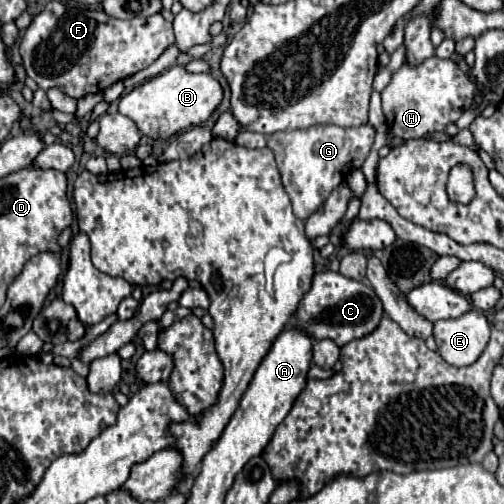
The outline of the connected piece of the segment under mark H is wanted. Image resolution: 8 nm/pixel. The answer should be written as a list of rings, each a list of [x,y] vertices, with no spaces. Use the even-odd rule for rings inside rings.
[[[433,55],[419,65],[405,63],[401,69],[397,69],[391,75],[389,85],[381,91],[381,97],[383,97],[383,113],[385,113],[387,133],[391,139],[401,139],[401,141],[427,139],[429,133],[445,133],[445,127],[449,123],[455,123],[471,107],[471,103],[475,99],[475,87],[469,81],[469,77],[451,59],[439,59]]]

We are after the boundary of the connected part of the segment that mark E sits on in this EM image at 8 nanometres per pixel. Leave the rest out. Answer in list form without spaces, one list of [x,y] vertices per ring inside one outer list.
[[[447,319],[433,323],[439,355],[453,367],[465,367],[479,359],[489,341],[487,319]]]

